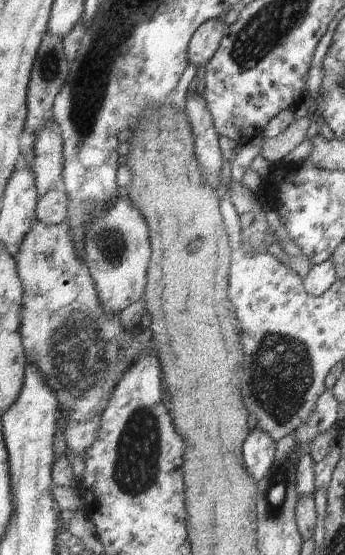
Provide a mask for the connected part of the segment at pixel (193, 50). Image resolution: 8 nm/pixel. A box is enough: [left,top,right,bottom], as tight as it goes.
[188,18,227,67]

